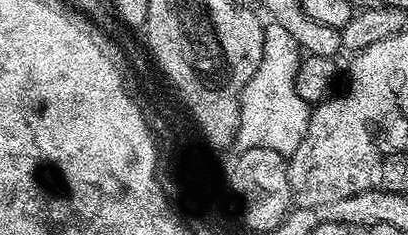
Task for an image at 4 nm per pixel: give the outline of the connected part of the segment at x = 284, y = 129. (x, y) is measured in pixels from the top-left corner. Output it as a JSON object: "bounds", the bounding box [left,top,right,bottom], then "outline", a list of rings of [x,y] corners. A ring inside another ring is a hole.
{"bounds":[234,22,312,156],"outline":[[[271,22],[263,31],[265,44],[261,52],[261,62],[253,72],[253,78],[245,84],[239,101],[239,127],[234,145],[239,150],[249,148],[269,148],[272,152],[290,156],[297,152],[297,144],[305,140],[309,128],[312,107],[297,92],[295,77],[301,61],[301,51],[297,40],[281,28],[281,24]]]}

